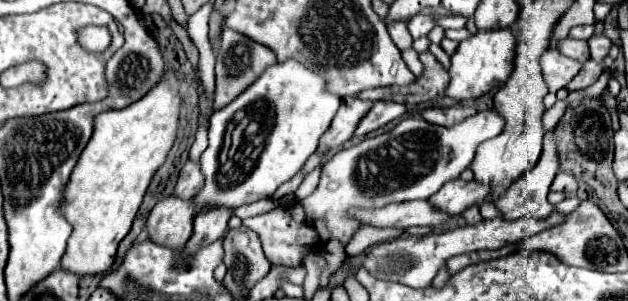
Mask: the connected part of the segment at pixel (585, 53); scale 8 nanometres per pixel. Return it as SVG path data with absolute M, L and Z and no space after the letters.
M565 37L557 43L557 51L561 55L567 55L567 57L573 57L575 61L581 61L585 63L589 59L589 47L587 47L587 41L583 39L573 39L573 37Z

